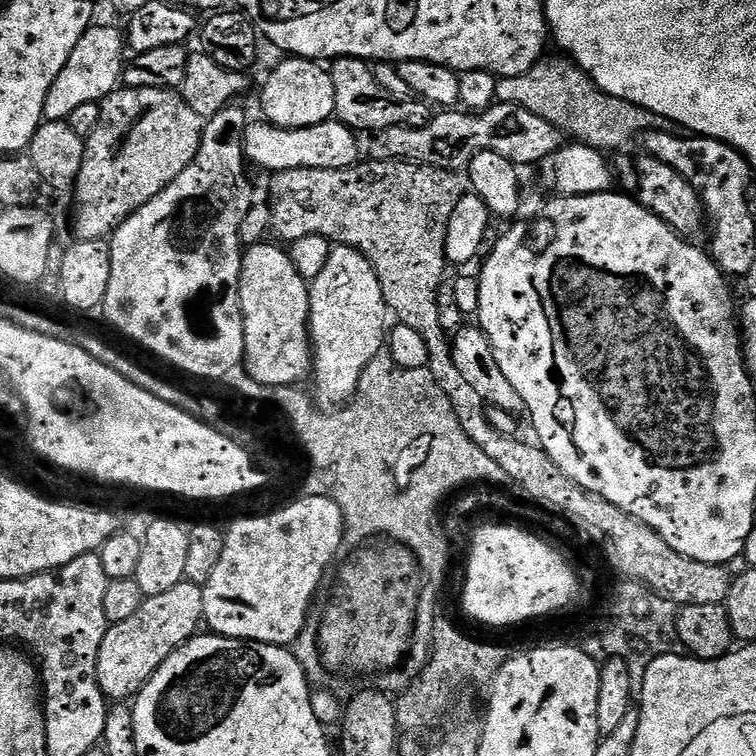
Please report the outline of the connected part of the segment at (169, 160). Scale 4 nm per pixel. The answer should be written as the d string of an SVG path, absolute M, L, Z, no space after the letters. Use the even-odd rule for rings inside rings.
M116 89L100 104L100 121L84 145L84 162L76 179L76 240L103 240L150 202L198 154L205 117L194 114L175 89Z

